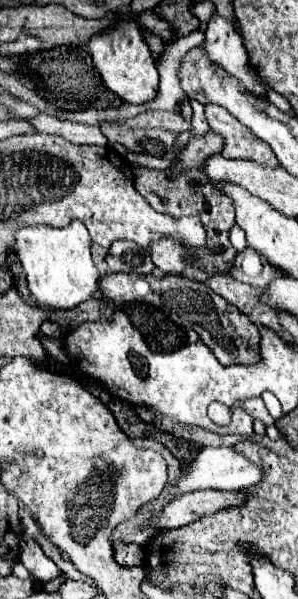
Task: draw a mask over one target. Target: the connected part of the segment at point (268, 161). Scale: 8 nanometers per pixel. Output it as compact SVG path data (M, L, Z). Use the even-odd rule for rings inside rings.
M205 104L205 118L211 130L223 136L225 146L221 150L223 158L231 160L253 160L263 166L279 168L279 160L271 152L271 146L259 140L247 126L243 126L229 110L221 108L219 104Z

